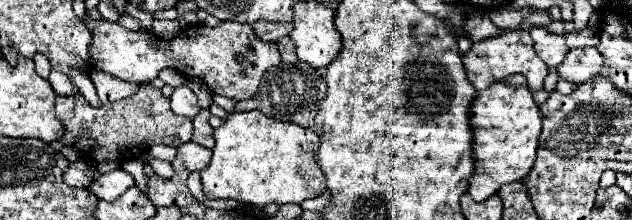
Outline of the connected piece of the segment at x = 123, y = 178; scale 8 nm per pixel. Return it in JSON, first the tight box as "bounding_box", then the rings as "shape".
{"bounding_box":[89,168,135,202],"shape":[[[115,168],[107,174],[101,174],[91,186],[89,190],[99,198],[99,200],[107,200],[113,202],[117,200],[125,190],[129,190],[131,186],[135,186],[133,176],[129,172],[125,172],[123,168]]]}

